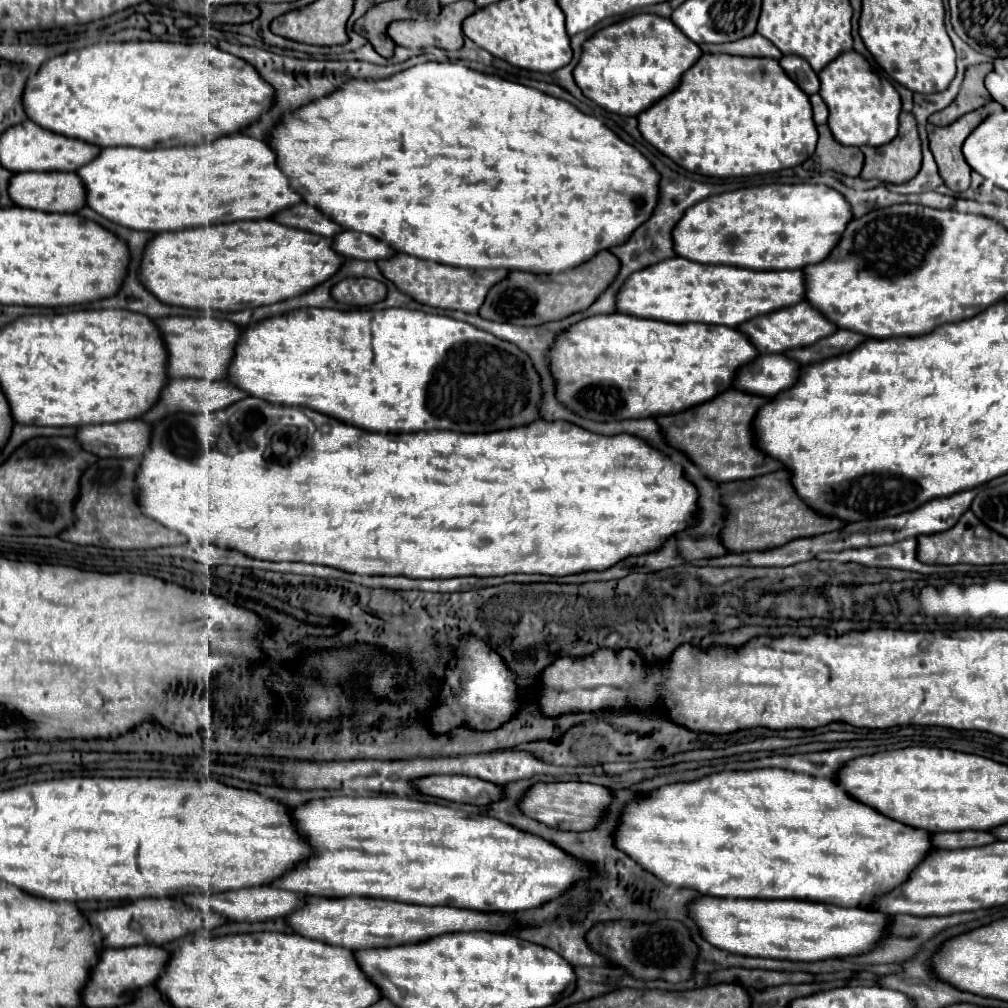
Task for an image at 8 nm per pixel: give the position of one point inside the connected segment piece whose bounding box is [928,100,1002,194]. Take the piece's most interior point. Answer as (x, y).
(946, 143)

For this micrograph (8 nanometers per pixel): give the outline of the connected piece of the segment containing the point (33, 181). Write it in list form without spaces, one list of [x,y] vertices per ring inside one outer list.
[[[20,172],[14,174],[10,180],[10,198],[24,208],[42,210],[42,212],[68,212],[74,214],[76,210],[86,206],[86,192],[84,192],[82,178],[76,172]]]

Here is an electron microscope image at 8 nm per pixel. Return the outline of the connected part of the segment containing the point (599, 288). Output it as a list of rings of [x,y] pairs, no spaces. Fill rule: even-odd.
[[[608,250],[596,254],[586,264],[580,264],[576,268],[570,268],[560,274],[552,274],[552,296],[550,296],[550,276],[538,274],[534,280],[534,274],[524,272],[510,272],[506,280],[492,286],[488,300],[480,308],[480,316],[494,322],[510,322],[516,326],[540,326],[544,322],[556,322],[566,316],[572,316],[576,312],[584,312],[618,276],[620,260]],[[526,278],[528,278],[528,300],[526,300]]]

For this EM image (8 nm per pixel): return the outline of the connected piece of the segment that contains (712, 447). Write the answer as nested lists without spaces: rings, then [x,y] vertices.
[[[728,390],[710,402],[698,404],[678,414],[662,416],[658,422],[666,434],[668,444],[684,450],[706,476],[718,482],[748,480],[784,468],[780,460],[764,454],[754,440],[752,422],[756,418],[756,412],[770,400],[772,398],[748,394],[742,390]]]

